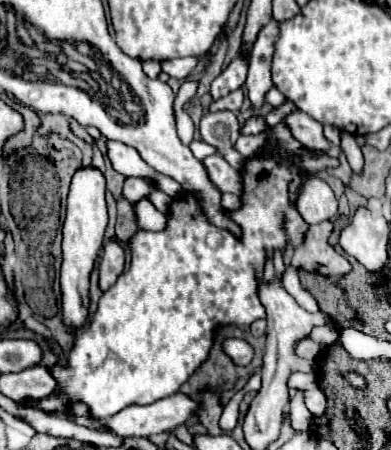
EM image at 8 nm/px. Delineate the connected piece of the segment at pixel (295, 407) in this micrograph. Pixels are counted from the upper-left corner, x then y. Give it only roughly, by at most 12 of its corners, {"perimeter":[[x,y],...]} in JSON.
{"perimeter":[[303,390],[291,398],[295,430],[307,430],[311,416],[303,404]]}

